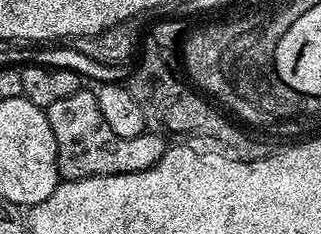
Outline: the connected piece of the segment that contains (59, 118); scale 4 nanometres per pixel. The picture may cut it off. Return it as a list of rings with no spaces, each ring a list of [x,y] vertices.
[[[95,90],[75,91],[70,97],[62,97],[62,101],[54,101],[54,105],[46,110],[50,129],[54,129],[54,141],[58,145],[58,173],[61,180],[138,173],[142,169],[150,169],[150,165],[164,156],[166,142],[163,134],[145,133],[129,139],[118,137],[118,133],[106,125],[102,109],[98,109]]]

